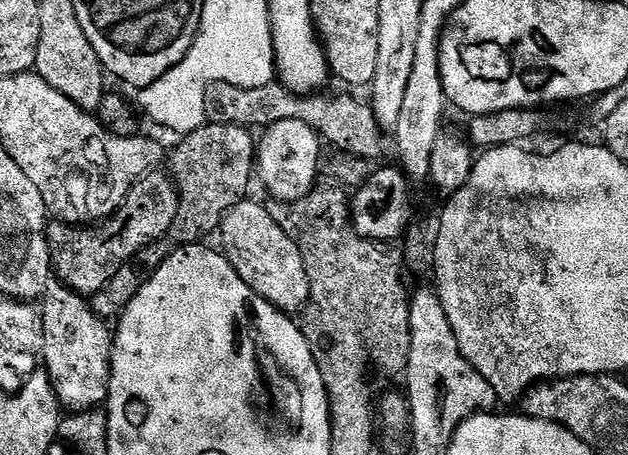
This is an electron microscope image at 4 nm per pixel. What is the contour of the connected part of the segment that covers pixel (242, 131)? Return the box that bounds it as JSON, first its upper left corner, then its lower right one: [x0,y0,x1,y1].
[172,122,256,233]

